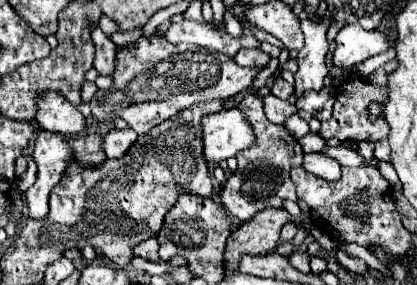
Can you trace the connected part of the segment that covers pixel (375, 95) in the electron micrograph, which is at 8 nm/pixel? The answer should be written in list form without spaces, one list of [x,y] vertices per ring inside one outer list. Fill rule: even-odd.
[[[347,78],[335,92],[335,106],[333,106],[333,116],[327,122],[321,122],[321,130],[319,136],[321,138],[339,138],[343,142],[377,142],[377,140],[385,140],[389,134],[389,126],[387,120],[383,116],[371,120],[369,118],[369,104],[377,102],[379,106],[383,106],[383,102],[387,102],[387,86],[375,86],[371,82],[367,82],[365,78]]]

